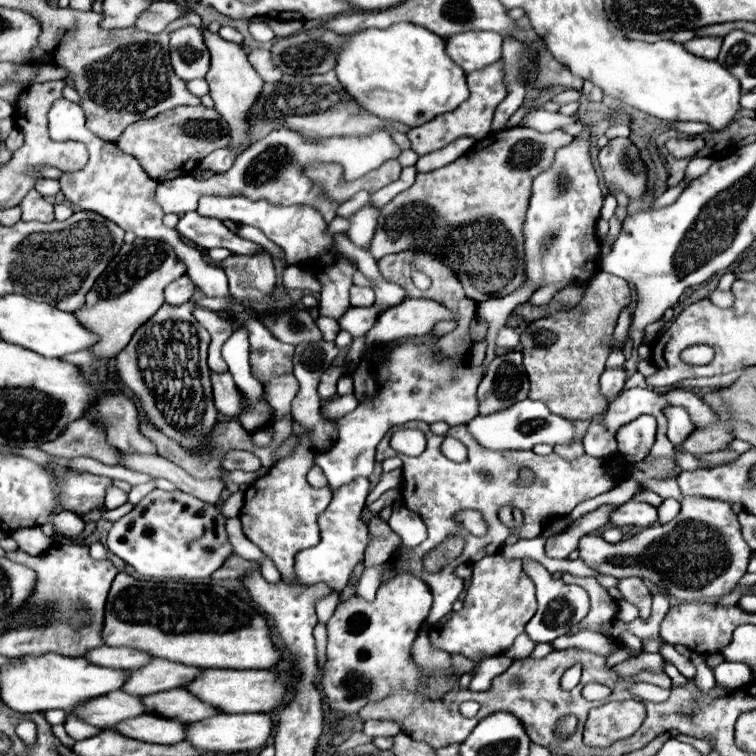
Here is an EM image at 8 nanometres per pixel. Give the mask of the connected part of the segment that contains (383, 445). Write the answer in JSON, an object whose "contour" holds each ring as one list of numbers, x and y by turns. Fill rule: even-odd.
{"contour":[[399,426,392,427,386,436,384,436,384,440,378,444,378,452,376,452,376,460,386,460,386,458,390,458,390,456,400,456,400,454,396,454,396,450,392,450,390,448,390,437,392,433,396,432,399,429]]}

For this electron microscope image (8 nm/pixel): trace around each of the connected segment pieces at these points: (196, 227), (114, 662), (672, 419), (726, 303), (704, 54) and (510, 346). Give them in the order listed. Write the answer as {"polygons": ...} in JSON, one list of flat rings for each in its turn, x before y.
{"polygons":[[[198,212,184,214,180,218,176,230,184,238,192,240,194,244,198,244,200,248,206,248,206,250,220,246,220,248,228,248,232,254,244,254,244,256,252,256,252,254,258,254,264,250,260,244,244,240,238,234,230,232,220,220,198,216]],[[104,646,104,648,94,648,92,652,88,652,84,656,86,660,92,660,94,664,100,666,108,666,108,668,142,668,144,664,148,664,152,660,152,656,148,652,142,650,134,650,134,648,112,648,112,646]],[[672,406,664,414,668,416,668,422,670,422,670,442,676,446,682,444,688,438,688,434,694,430,694,424,692,424,686,408]],[[716,289,709,297,711,302,720,307,730,307,734,303,734,296,732,291,721,291]],[[704,36,704,38,696,38,696,42,688,42,684,44,684,48,688,52,692,52,694,56,700,56,700,58,706,58,706,60,716,60,721,46,723,38,710,38,710,36]],[[500,330,498,332,498,336,496,336,496,346,498,346,498,350,502,350,502,352,506,352,506,350,514,350,516,346,518,346,518,332,516,330]]]}

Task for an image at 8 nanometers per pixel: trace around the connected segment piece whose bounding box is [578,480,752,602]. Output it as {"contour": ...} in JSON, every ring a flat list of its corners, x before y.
{"contour":[[676,480,650,482,648,486,660,496,680,500,680,514,668,524,648,526,642,532,620,540,618,544,608,544,602,536,588,534,578,544,580,558,600,574,614,578,636,576,648,580,678,602,716,600,732,592,740,576,746,574,752,550,742,538,738,518,730,504,722,500,680,496]]}

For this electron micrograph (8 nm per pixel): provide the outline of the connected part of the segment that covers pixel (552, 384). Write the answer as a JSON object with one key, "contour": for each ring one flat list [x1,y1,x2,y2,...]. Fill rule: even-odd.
{"contour":[[598,272,576,308,540,318,536,324,530,322,520,336,524,368,530,380,528,398,542,400,554,414,570,420,592,420,594,414,604,412,608,400,600,394,600,374,610,354,606,340,616,326,618,314,628,304,628,282,608,272]]}

